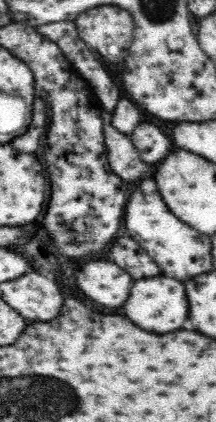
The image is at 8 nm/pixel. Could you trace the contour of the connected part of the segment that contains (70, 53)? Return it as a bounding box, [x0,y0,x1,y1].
[36,22,121,113]

